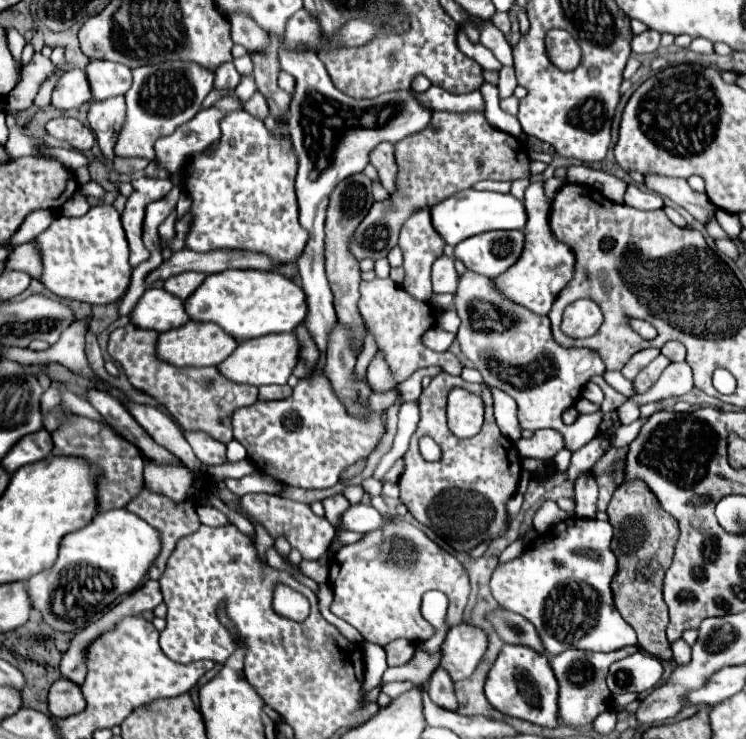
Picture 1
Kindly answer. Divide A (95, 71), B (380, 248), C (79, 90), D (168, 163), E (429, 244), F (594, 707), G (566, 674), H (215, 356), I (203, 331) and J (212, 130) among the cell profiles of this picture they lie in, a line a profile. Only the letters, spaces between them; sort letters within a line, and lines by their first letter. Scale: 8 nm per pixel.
A
B
C
D J
E
F G
H I

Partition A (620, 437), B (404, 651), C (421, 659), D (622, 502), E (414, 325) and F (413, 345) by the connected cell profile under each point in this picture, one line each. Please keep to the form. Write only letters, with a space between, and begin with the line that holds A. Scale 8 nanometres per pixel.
A
B
C
D
E F

